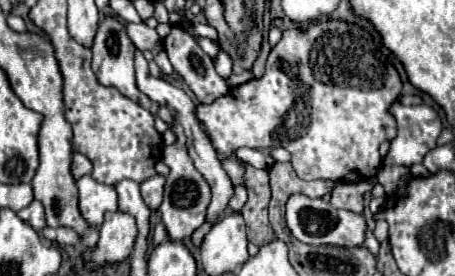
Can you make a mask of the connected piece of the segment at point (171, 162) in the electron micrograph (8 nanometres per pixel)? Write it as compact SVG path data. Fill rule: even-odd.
M180 123L174 125L174 133L176 133L178 141L174 145L168 145L162 149L162 161L168 165L170 175L166 177L166 185L164 185L164 201L160 205L160 215L166 225L168 237L174 241L182 241L182 239L190 237L204 223L206 209L210 205L210 187L208 187L206 179L200 175L200 171L194 167L190 155L186 153L186 145L184 145L186 137L184 137Z

